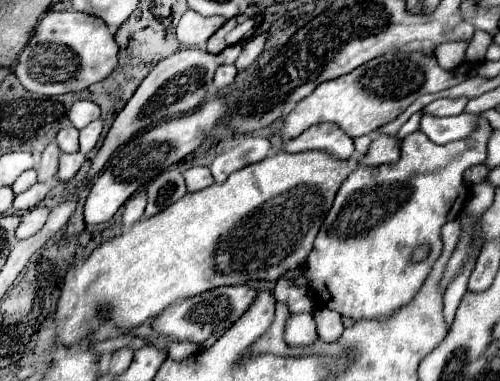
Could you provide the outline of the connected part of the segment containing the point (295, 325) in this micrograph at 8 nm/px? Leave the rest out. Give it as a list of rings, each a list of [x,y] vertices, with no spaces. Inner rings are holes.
[[[297,314],[287,322],[285,340],[289,346],[313,344],[317,338],[319,336],[317,336],[317,328],[315,328],[315,318],[311,314]]]

